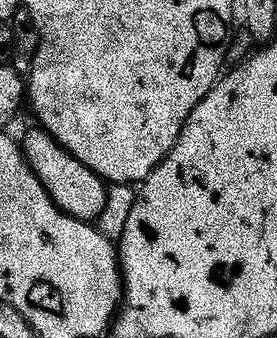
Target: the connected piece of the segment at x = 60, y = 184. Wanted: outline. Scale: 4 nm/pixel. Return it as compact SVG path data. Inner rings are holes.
M33 126L23 139L23 151L30 170L39 178L39 182L43 182L59 210L71 218L86 222L96 222L101 217L109 197L105 181L87 166L83 166L83 162L79 162L79 158L67 151L52 134L40 126Z

